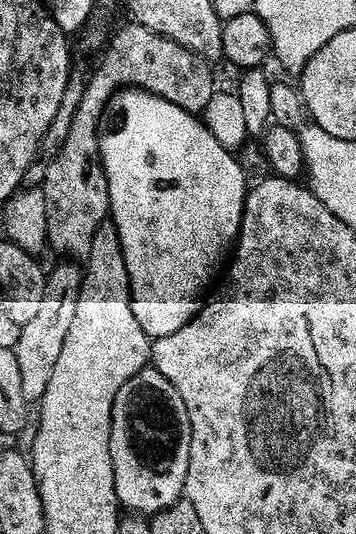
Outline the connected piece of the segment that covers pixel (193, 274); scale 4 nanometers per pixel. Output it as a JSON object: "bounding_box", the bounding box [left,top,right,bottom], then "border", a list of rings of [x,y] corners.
{"bounding_box":[100,87,248,322],"border":[[[123,87],[117,90],[110,98],[108,113],[109,116],[112,115],[114,118],[111,119],[110,126],[108,126],[108,121],[104,132],[101,134],[100,148],[102,150],[102,165],[106,169],[106,178],[110,188],[110,217],[120,235],[120,243],[124,251],[124,263],[128,267],[128,275],[130,276],[130,295],[136,306],[136,312],[139,318],[145,319],[147,322],[149,322],[148,320],[158,321],[161,317],[166,317],[169,313],[184,308],[213,279],[218,264],[225,257],[227,260],[228,254],[235,248],[238,235],[242,232],[242,216],[246,210],[248,192],[246,173],[242,170],[241,163],[234,158],[237,156],[231,150],[225,149],[208,132],[205,124],[195,114],[184,111],[176,103],[170,103],[168,99],[149,93],[147,89]]]}

